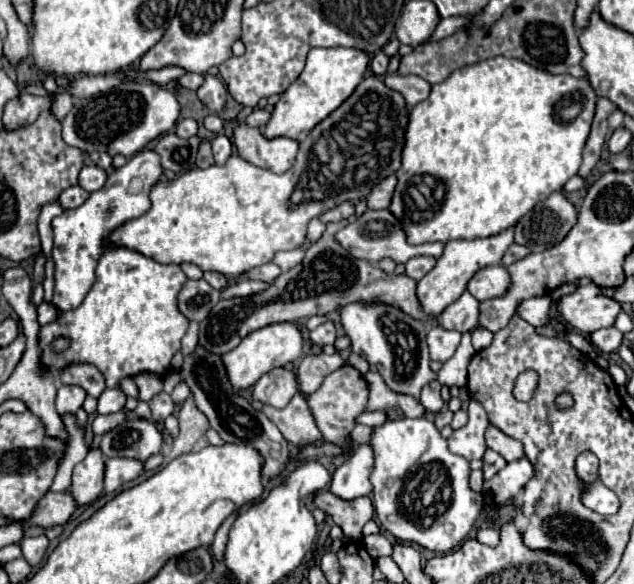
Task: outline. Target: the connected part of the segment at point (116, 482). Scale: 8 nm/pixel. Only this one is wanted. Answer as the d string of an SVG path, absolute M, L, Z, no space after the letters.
M108 458L106 460L106 476L104 476L104 492L112 494L122 488L126 482L138 478L144 472L144 462L136 458Z

